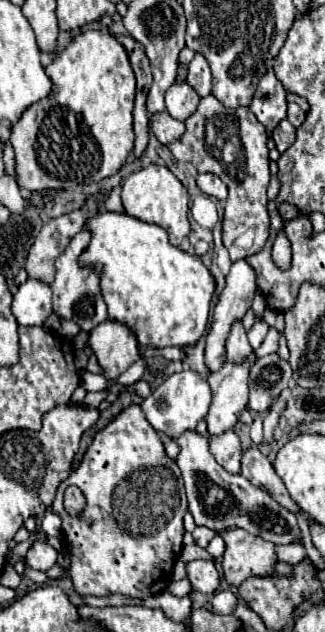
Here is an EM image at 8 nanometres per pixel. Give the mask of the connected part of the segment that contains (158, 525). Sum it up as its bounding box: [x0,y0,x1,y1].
[53,404,187,598]

